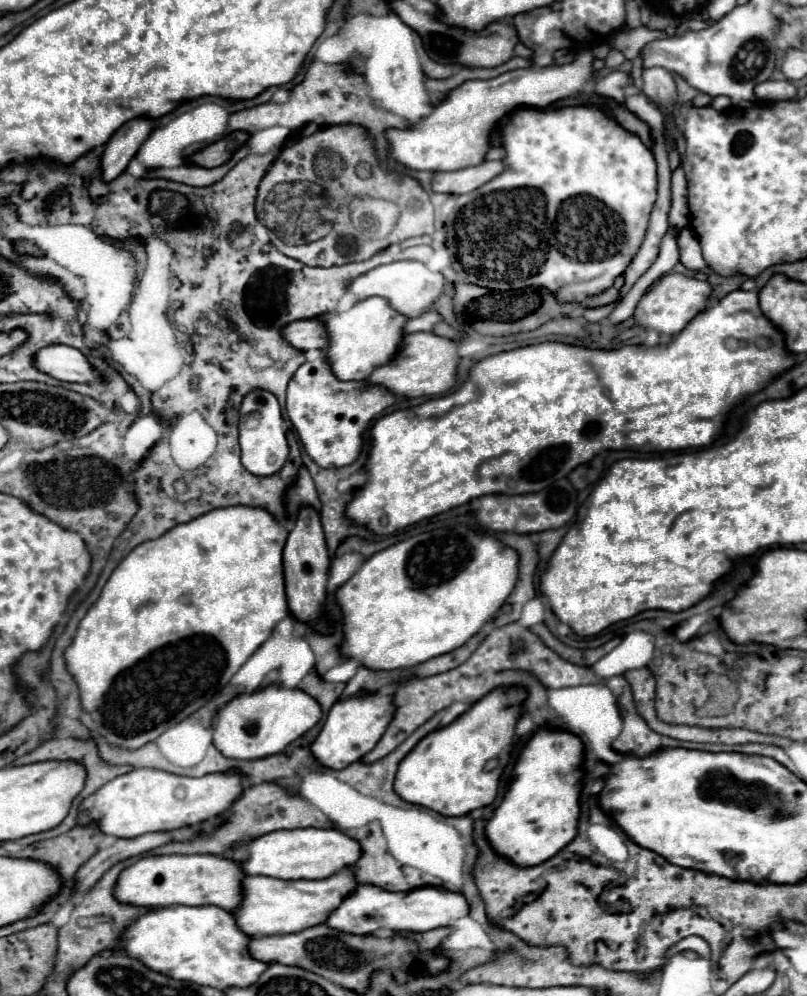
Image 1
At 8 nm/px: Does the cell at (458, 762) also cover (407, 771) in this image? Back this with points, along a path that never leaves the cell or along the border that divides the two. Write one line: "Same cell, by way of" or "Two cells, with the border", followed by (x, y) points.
Same cell, by way of (450, 770), (427, 781)

